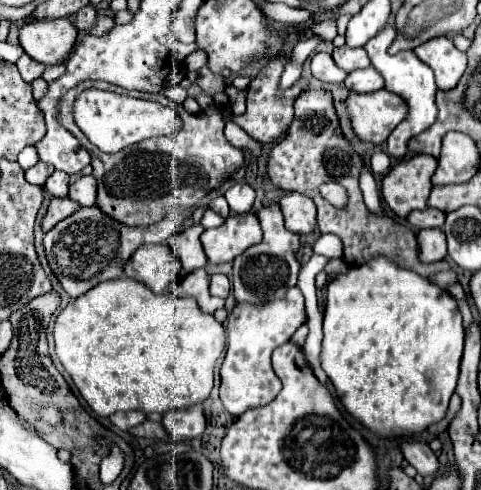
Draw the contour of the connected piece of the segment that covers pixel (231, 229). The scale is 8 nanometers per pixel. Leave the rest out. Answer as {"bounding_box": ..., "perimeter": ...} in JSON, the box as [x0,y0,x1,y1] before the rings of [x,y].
{"bounding_box":[200,214,262,262],"perimeter":[[[230,214],[222,226],[208,228],[200,236],[208,262],[232,262],[246,248],[262,240],[262,230],[256,214]]]}

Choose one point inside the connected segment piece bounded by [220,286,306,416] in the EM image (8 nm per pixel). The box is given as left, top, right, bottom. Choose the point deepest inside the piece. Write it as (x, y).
(254, 332)

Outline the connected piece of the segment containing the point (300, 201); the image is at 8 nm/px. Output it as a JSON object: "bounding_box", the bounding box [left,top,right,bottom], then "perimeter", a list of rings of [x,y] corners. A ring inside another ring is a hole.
{"bounding_box":[280,192,316,236],"perimeter":[[[292,192],[280,200],[286,228],[294,234],[306,236],[316,228],[316,206],[308,196]]]}

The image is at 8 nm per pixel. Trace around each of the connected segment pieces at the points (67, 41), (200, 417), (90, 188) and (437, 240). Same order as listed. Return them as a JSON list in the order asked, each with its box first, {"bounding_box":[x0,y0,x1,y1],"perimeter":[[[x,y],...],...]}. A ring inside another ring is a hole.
[{"bounding_box":[20,16,78,66],"perimeter":[[[70,16],[56,20],[30,20],[20,28],[20,46],[24,52],[46,66],[62,64],[74,48],[78,30]]]},{"bounding_box":[162,404,206,440],"perimeter":[[[202,404],[188,408],[188,410],[170,410],[164,414],[162,424],[174,440],[198,438],[198,436],[202,436],[204,428],[206,428]]]},{"bounding_box":[70,176,96,206],"perimeter":[[[80,176],[74,184],[70,184],[72,200],[80,206],[94,206],[96,204],[96,178],[94,176]]]},{"bounding_box":[418,230,446,264],"perimeter":[[[420,230],[418,232],[418,258],[424,264],[446,258],[446,236],[442,230]]]}]

